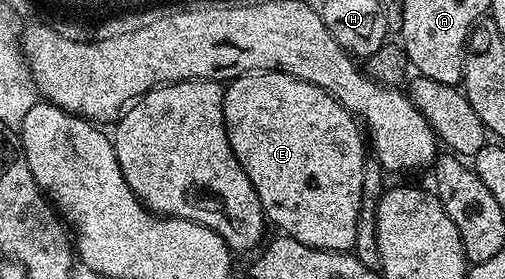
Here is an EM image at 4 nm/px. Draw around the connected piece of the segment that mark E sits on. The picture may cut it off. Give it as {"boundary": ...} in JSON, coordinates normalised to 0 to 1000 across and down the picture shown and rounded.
{"boundary":[[[521,251],[501,265],[477,265],[473,280],[461,283],[446,312],[444,444],[451,473],[451,516],[459,516],[459,545],[467,559],[467,573],[475,573],[475,602],[483,602],[483,616],[491,631],[493,677],[509,713],[525,778],[537,799],[543,792],[558,821],[552,828],[560,842],[594,860],[604,882],[616,882],[628,896],[699,900],[705,860],[705,803],[717,728],[717,620],[721,616],[721,588],[729,573],[729,523],[701,412],[691,409],[648,323],[626,301],[610,301],[576,265],[558,265],[552,251]]]}

